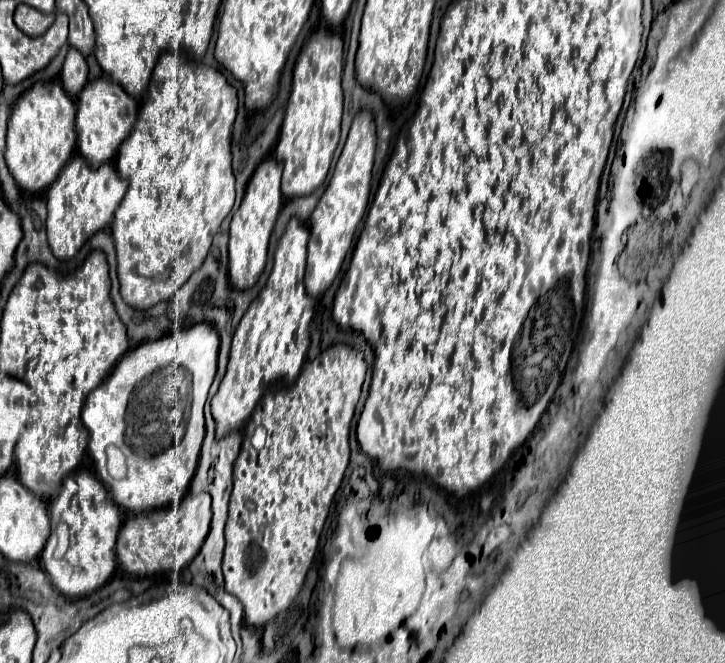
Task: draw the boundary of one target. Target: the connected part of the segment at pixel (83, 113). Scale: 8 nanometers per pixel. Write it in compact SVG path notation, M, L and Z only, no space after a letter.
M95 78L85 84L85 90L77 96L75 129L77 148L91 166L99 166L101 162L115 158L117 146L129 136L129 130L137 118L135 106L137 102L113 80Z

